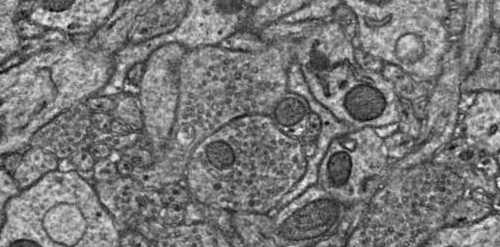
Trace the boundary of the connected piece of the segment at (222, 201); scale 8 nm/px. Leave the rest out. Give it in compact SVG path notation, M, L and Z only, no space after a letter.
M245 115L236 118L225 126L221 127L218 131L206 137L194 148L187 166L183 184L191 194L192 201L198 201L199 203L206 206L220 207L230 210L231 212L242 211L271 215L273 212L275 212L276 206L278 205L281 198L294 187L294 185L303 177L306 172L307 158L303 154L302 146L303 142L301 139L286 135L273 123L269 115Z

